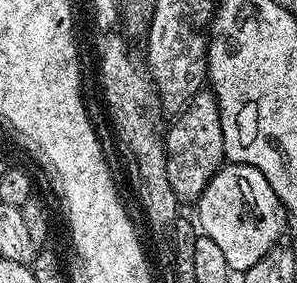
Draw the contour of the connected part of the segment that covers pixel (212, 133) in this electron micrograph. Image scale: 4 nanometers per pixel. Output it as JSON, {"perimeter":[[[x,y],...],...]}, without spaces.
{"perimeter":[[[201,88],[200,92],[194,94],[188,104],[175,114],[173,121],[176,122],[169,129],[167,126],[164,137],[166,176],[170,178],[170,187],[174,189],[177,202],[195,203],[210,179],[226,164],[220,108],[211,88]]]}

